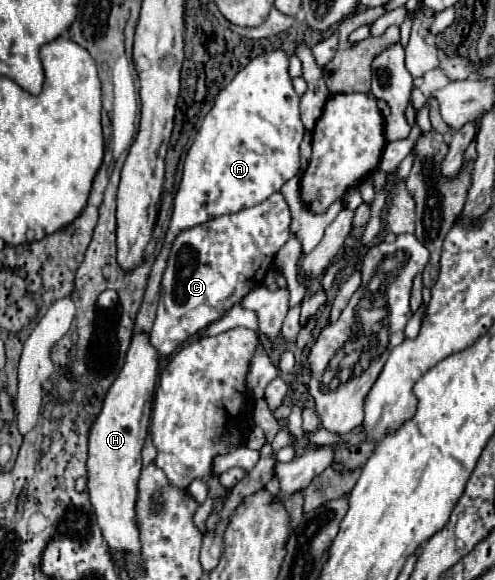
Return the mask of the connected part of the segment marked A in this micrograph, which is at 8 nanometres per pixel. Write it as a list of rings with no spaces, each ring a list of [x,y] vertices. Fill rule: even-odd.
[[[281,48],[253,58],[215,98],[183,162],[183,176],[173,200],[173,214],[165,244],[151,268],[135,330],[151,332],[159,302],[161,276],[173,240],[185,230],[223,214],[233,214],[267,200],[299,172],[299,144],[303,140],[299,96],[289,76],[289,54]]]

